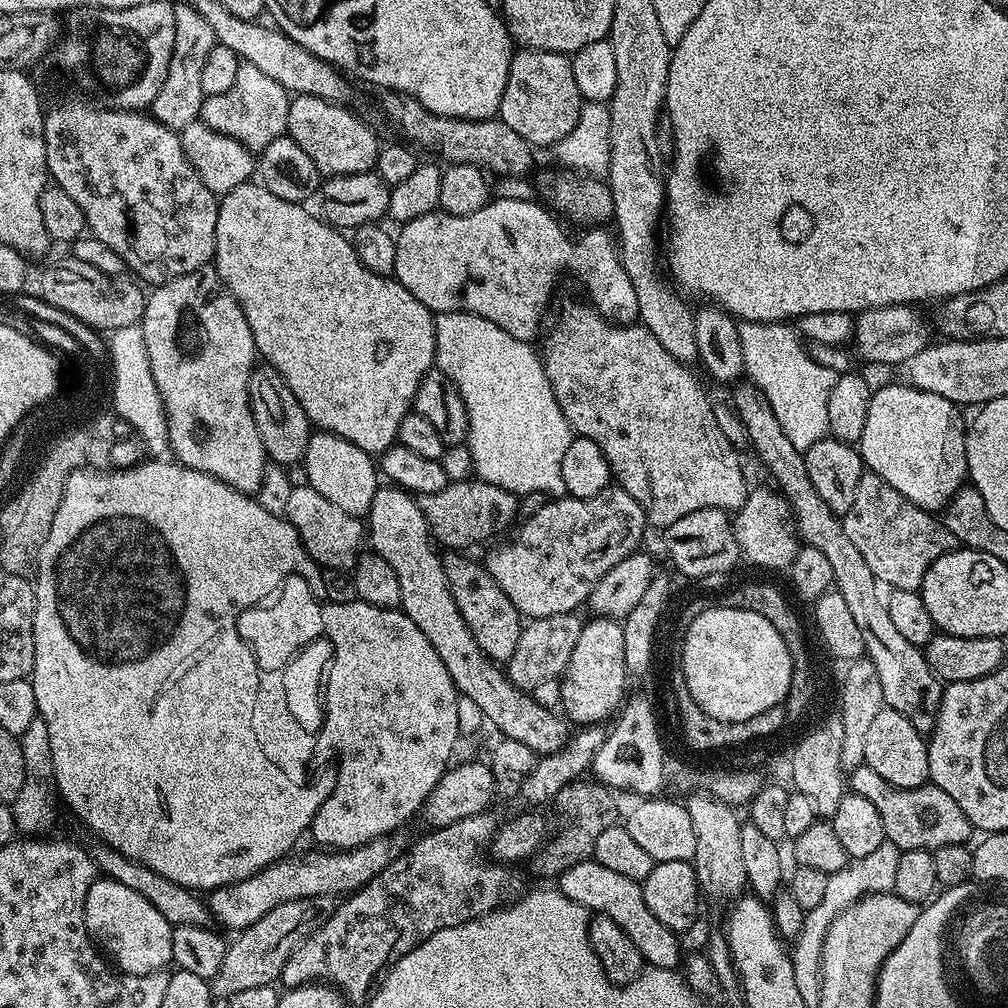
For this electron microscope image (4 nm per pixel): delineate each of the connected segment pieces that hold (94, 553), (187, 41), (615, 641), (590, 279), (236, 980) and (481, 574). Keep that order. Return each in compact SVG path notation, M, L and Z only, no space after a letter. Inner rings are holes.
M152 458L146 462L140 462L133 467L121 468L111 471L83 470L74 472L66 482L64 497L61 498L61 504L58 506L57 513L47 525L46 535L43 537L40 548L40 565L36 568L36 576L34 575L34 587L36 590L36 613L34 614L34 666L32 667L31 682L34 686L34 698L36 699L36 710L39 719L46 722L46 731L50 734L50 754L52 755L52 775L54 777L54 788L58 793L59 799L68 803L68 808L93 832L96 836L101 836L103 843L107 847L113 848L115 852L121 852L127 860L132 860L135 864L140 864L144 868L154 870L154 874L162 874L162 878L170 878L170 882L178 882L183 888L191 888L193 890L211 890L213 888L221 888L227 884L233 884L239 880L245 880L254 875L255 872L261 872L268 864L275 864L276 861L285 859L289 855L288 852L300 840L300 835L307 833L312 827L312 819L316 817L316 812L320 809L320 804L326 802L328 793L334 790L336 785L336 768L330 766L324 772L324 776L313 779L306 786L296 788L295 784L284 780L281 772L268 764L261 755L260 748L256 746L256 740L253 739L252 729L249 725L249 716L251 716L250 699L251 694L256 689L258 682L258 667L256 660L252 655L251 649L244 643L242 637L236 629L236 620L239 618L241 611L246 606L256 606L265 598L271 597L273 593L280 588L281 584L288 576L300 575L306 583L309 584L310 590L318 598L323 598L326 594L326 586L322 586L321 567L310 558L310 554L302 546L302 542L298 538L298 530L294 530L294 526L284 516L275 516L270 514L270 510L262 510L259 499L253 498L251 495L239 492L233 488L228 488L218 478L214 478L210 474L202 474L193 468L186 468L179 462L171 462L164 458Z
M174 7L174 50L170 54L170 66L158 94L152 99L150 115L152 119L165 127L179 130L200 120L200 107L204 105L202 90L202 65L206 63L206 54L216 45L216 32L198 14L196 7Z
M592 618L581 627L578 642L570 654L570 662L566 666L560 680L560 702L562 712L573 725L596 726L599 720L604 720L608 715L615 713L621 707L626 696L624 683L630 679L630 673L624 666L624 626L623 623L603 618Z
M489 199L488 203L482 205L478 210L474 210L474 214L466 214L465 216L452 216L443 210L437 210L426 214L422 218L414 218L410 223L403 225L395 233L396 241L396 257L394 258L394 266L396 267L394 278L402 285L406 286L406 290L410 290L410 294L414 294L414 298L418 298L418 302L422 302L422 306L426 306L433 314L441 312L473 312L482 318L486 318L490 322L494 322L494 326L498 326L502 330L506 330L506 334L510 334L519 340L529 342L535 341L535 336L541 335L540 319L544 316L544 311L548 308L548 299L552 296L552 291L556 288L560 276L564 276L569 272L582 287L588 291L586 297L587 303L599 315L603 316L609 322L615 322L621 326L627 326L639 317L638 298L634 294L634 286L630 282L630 278L624 269L624 263L620 261L617 245L610 237L604 233L604 230L588 230L581 240L572 241L566 233L560 229L561 221L543 203L535 202L531 204L528 200L496 200Z
M332 894L303 896L297 900L282 902L282 906L274 906L270 914L262 914L258 922L243 929L239 933L241 936L229 943L226 958L222 958L222 970L218 970L216 977L210 981L213 997L233 996L241 990L254 990L254 986L263 984L275 985L290 954L294 954L301 942L332 917L337 903L337 897Z
M449 551L443 557L444 574L454 598L454 606L462 614L470 634L474 634L474 642L482 649L491 660L507 662L510 654L514 654L514 646L518 646L522 617L519 610L510 602L506 590L498 586L495 578L489 574L487 567L476 560L471 560L471 555L461 554L459 551Z

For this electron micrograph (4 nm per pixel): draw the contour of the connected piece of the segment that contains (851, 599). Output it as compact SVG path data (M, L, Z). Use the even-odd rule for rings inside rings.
M747 378L741 379L736 386L732 392L736 416L740 419L757 458L772 475L771 483L788 500L800 540L805 545L816 547L830 562L835 591L846 598L854 623L858 630L862 630L866 659L874 662L874 670L878 670L885 705L898 710L898 714L905 716L920 733L931 733L932 725L936 723L936 711L940 708L942 681L930 670L921 645L907 640L894 626L882 592L880 596L881 589L876 575L870 566L866 566L862 554L854 547L854 542L846 538L843 519L832 512L830 506L822 502L822 498L818 498L818 490L814 490L814 482L810 482L810 474L806 474L804 453L794 450L790 438L786 438L766 394L762 394L760 387Z

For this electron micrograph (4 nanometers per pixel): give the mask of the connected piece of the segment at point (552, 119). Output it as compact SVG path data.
M520 50L513 55L498 119L527 144L537 149L547 144L548 147L555 146L574 130L581 107L582 97L575 82L572 62L565 53Z

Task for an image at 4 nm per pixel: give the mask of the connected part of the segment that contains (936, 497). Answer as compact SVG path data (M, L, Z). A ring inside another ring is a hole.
M903 382L877 387L870 398L866 426L858 441L865 469L890 482L898 494L919 508L943 509L969 479L966 420L960 417L960 412L961 409L946 398Z

